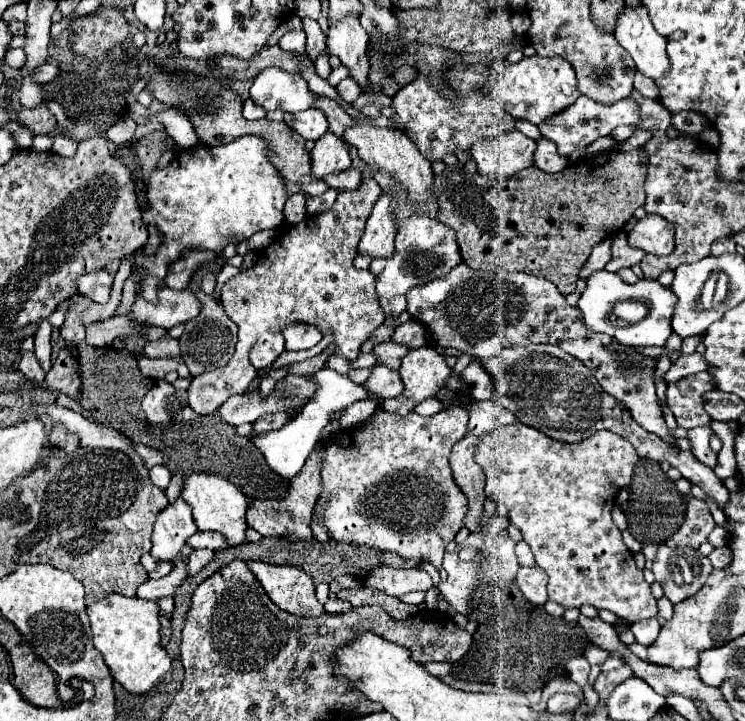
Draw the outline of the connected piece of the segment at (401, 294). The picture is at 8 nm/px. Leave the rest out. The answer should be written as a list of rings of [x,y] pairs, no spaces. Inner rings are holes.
[[[413,213],[399,223],[399,233],[395,239],[395,251],[387,259],[385,269],[377,275],[377,295],[379,305],[387,317],[399,317],[405,311],[405,293],[418,285],[425,285],[433,279],[445,277],[455,265],[461,263],[461,253],[457,247],[457,237],[451,227],[441,223],[437,217],[425,213]]]

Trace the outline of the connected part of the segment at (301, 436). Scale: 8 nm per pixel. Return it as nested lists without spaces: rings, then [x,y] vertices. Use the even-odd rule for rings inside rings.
[[[323,367],[317,373],[313,373],[313,381],[317,385],[315,397],[309,403],[305,403],[301,407],[301,411],[285,427],[281,427],[277,431],[271,431],[271,433],[265,433],[265,435],[255,439],[255,445],[265,455],[269,467],[275,473],[279,473],[281,477],[285,477],[285,479],[293,479],[301,471],[301,467],[305,465],[305,461],[311,455],[313,447],[321,441],[323,429],[335,419],[337,413],[345,411],[351,403],[361,401],[361,399],[379,399],[381,401],[381,397],[365,391],[363,385],[357,385],[357,383],[349,381],[345,375],[339,375],[337,371],[327,369],[327,367]]]

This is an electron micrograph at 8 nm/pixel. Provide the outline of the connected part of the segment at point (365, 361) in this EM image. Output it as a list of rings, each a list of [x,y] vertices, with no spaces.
[[[361,353],[359,359],[351,363],[351,367],[353,367],[353,369],[365,369],[365,367],[371,369],[371,367],[375,367],[377,363],[379,363],[379,359],[377,359],[373,353]]]

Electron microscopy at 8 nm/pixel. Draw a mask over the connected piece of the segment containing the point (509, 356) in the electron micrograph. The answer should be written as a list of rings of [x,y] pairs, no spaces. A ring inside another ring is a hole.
[[[539,345],[539,351],[533,353],[527,353],[519,347],[507,347],[501,351],[501,355],[481,359],[479,363],[495,379],[495,401],[511,411],[517,421],[565,443],[583,441],[589,437],[589,433],[601,429],[613,431],[627,439],[635,447],[639,457],[647,457],[659,463],[669,461],[671,467],[677,467],[685,479],[699,485],[707,493],[707,497],[711,497],[721,509],[725,509],[725,505],[729,503],[729,489],[715,475],[715,471],[703,465],[691,451],[677,451],[669,447],[661,437],[645,431],[631,417],[627,407],[621,407],[621,403],[617,403],[617,399],[611,397],[611,407],[603,407],[605,391],[599,381],[589,375],[589,367],[585,367],[579,359],[567,355],[561,347]]]

